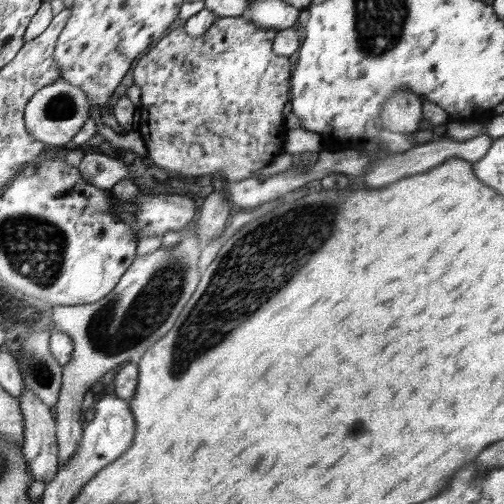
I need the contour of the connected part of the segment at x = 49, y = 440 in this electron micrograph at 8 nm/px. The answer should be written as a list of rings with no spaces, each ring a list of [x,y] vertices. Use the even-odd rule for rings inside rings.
[[[24,383],[20,411],[24,418],[23,456],[33,480],[46,485],[58,472],[55,420],[50,407],[40,401]]]

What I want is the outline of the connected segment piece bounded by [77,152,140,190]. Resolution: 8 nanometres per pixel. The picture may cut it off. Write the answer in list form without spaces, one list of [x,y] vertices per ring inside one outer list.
[[[102,152],[99,154],[86,154],[77,168],[80,176],[88,184],[102,190],[110,190],[124,177],[130,177],[135,182],[136,177],[140,176],[136,172],[132,174],[129,167],[116,156],[110,157]]]

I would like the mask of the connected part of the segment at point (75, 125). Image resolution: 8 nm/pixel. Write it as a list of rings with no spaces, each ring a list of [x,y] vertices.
[[[54,81],[34,93],[24,107],[24,124],[28,134],[40,143],[65,146],[80,131],[90,117],[90,104],[86,94],[72,84]]]

